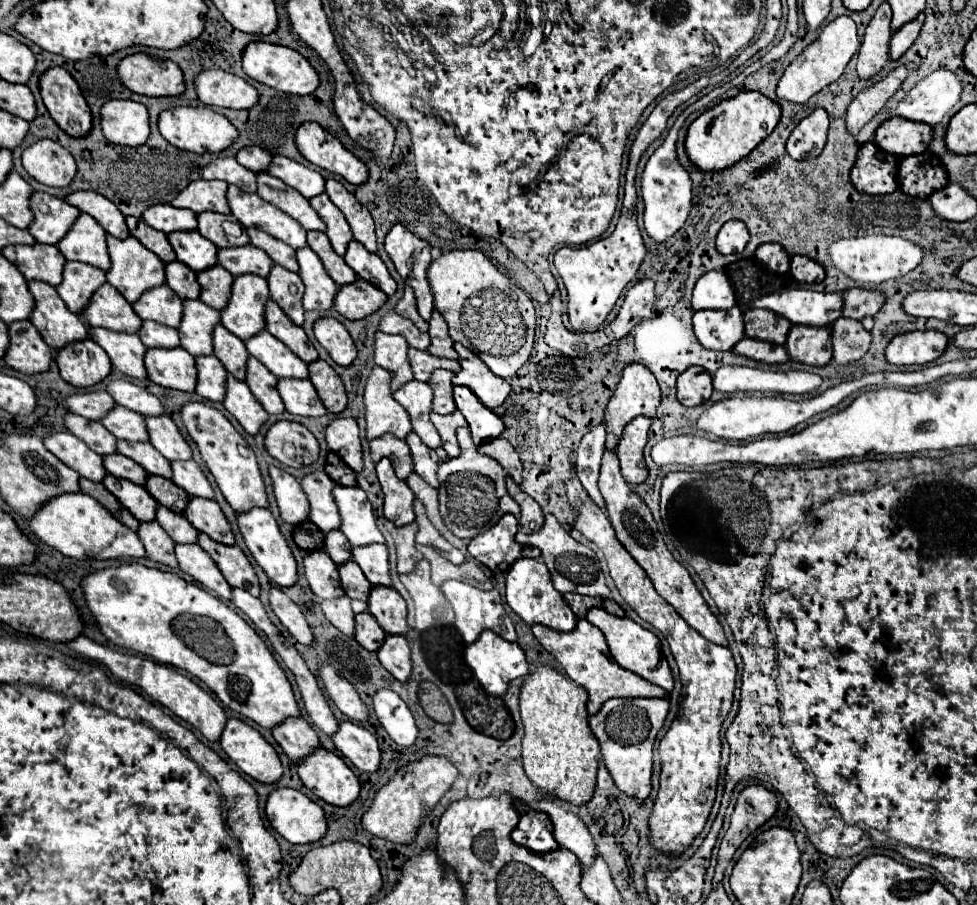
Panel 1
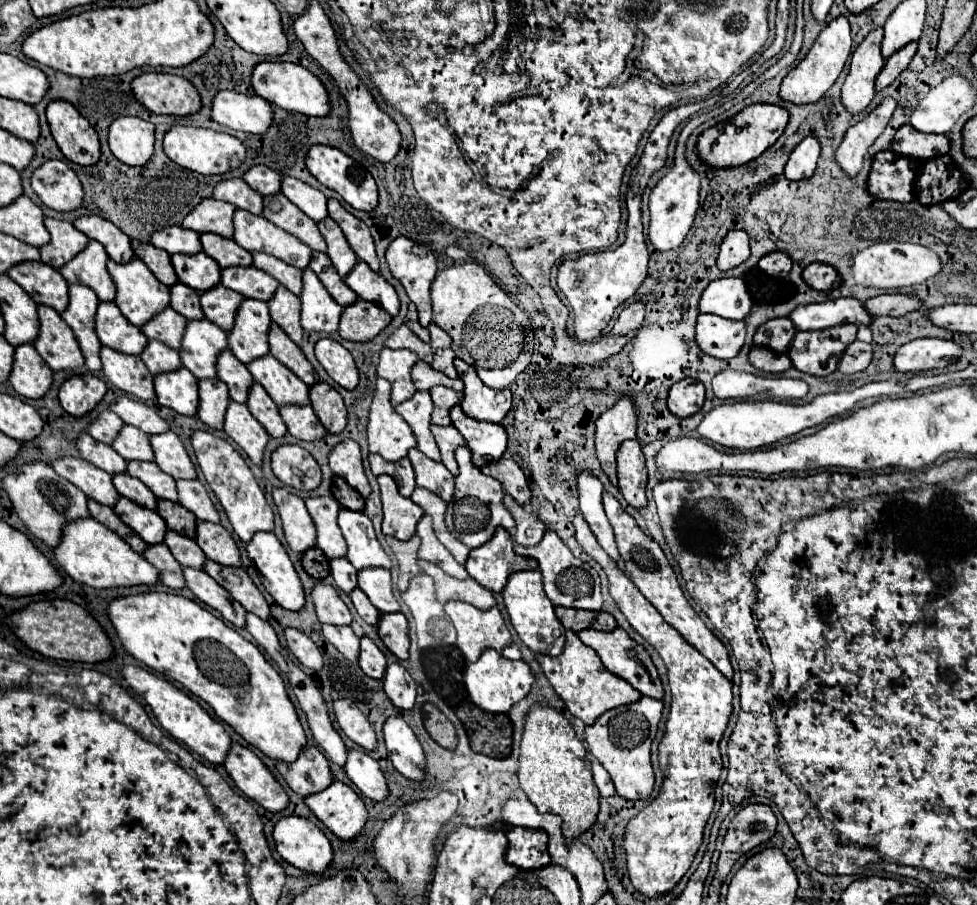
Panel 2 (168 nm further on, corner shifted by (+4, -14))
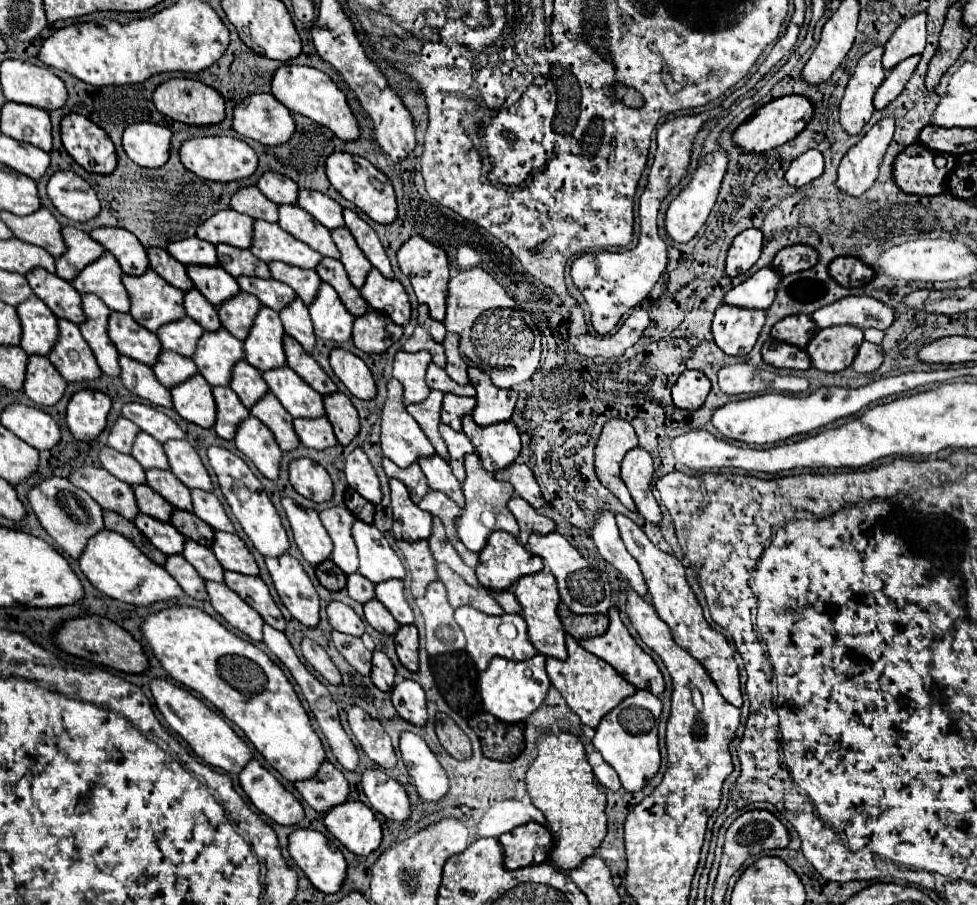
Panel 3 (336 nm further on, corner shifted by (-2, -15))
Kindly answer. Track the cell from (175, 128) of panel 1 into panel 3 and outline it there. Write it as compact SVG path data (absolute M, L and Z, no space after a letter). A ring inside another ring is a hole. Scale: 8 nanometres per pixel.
M195 137L195 139L187 139L187 141L181 143L179 157L181 157L181 163L189 171L193 171L195 175L209 179L209 181L219 181L219 183L249 177L257 169L255 151L245 141L235 139L235 137Z

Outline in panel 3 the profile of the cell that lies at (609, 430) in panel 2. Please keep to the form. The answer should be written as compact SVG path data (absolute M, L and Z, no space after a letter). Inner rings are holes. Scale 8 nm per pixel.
M619 417L609 419L603 425L603 431L601 431L597 447L595 447L595 471L597 471L599 481L613 495L617 495L619 501L631 511L635 511L635 503L633 503L625 483L621 481L619 467L621 467L625 453L631 451L633 447L637 447L635 429L631 427L629 421L619 419Z

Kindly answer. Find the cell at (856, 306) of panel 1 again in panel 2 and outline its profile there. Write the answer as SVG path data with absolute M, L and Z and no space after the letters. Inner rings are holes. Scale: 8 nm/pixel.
M883 294L883 296L875 296L871 300L865 302L865 308L869 310L869 314L875 316L903 316L907 312L919 310L923 306L923 302L919 302L915 296L909 294Z

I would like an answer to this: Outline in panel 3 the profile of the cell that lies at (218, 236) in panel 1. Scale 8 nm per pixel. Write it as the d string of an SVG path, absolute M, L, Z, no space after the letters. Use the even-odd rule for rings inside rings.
M217 245L219 265L233 277L251 275L251 277L269 277L269 267L265 261L257 259L249 249L239 249L231 245Z

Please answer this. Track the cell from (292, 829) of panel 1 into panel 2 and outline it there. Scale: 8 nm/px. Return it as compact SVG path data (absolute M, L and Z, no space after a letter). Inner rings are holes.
M281 818L275 824L273 838L283 860L303 872L323 874L333 860L333 850L327 836L307 818Z

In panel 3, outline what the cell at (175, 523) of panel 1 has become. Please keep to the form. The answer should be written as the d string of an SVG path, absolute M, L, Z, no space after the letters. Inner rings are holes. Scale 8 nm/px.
M187 539L185 547L183 547L183 557L197 569L197 573L205 581L207 579L209 581L223 581L223 567L209 547L203 547L203 545L195 543L193 539Z

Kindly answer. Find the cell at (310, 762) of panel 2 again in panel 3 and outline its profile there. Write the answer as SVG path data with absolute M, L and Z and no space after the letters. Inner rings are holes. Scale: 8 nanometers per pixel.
M323 761L313 779L303 779L295 783L301 797L319 813L343 803L349 795L349 783L343 773L329 761Z

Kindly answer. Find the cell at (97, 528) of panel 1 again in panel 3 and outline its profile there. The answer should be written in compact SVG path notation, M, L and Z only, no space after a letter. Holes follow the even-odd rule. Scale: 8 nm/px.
M101 529L87 541L87 547L79 559L79 567L95 589L125 603L149 605L153 601L177 599L183 595L179 583L161 565L147 559L129 539L109 529Z

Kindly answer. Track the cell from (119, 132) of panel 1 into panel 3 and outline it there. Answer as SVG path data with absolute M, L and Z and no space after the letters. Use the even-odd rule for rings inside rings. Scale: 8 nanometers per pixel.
M133 123L123 131L123 149L139 167L161 167L169 159L171 131L155 123Z

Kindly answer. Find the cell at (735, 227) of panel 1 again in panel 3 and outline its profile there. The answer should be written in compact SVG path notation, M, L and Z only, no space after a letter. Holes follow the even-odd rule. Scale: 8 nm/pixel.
M759 229L741 231L729 247L725 273L729 277L737 277L739 273L745 273L747 269L751 269L761 255L761 241L763 241L763 233Z

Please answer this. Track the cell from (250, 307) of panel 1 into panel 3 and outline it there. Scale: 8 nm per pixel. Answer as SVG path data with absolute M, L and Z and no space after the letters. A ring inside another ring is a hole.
M261 307L247 339L243 341L245 361L251 363L259 371L285 365L283 335L285 331L281 327L279 313L269 307Z

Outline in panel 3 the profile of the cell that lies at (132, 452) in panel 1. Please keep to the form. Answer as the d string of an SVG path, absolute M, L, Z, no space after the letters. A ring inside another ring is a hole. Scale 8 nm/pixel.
M147 469L147 485L165 497L175 509L191 511L191 491L171 473L163 469Z

